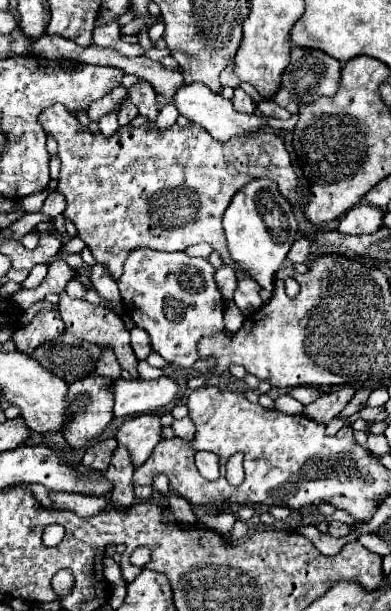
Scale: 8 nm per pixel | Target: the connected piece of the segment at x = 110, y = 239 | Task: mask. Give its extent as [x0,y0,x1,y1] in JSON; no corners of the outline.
[39,105,303,281]

